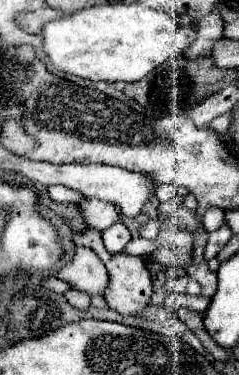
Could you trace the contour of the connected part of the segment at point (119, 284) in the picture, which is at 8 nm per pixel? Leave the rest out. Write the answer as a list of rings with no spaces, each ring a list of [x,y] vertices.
[[[88,228],[82,234],[76,234],[74,242],[76,242],[76,246],[86,246],[86,248],[94,250],[98,254],[98,258],[104,262],[104,266],[110,274],[110,292],[106,292],[108,306],[112,310],[120,312],[122,316],[142,316],[142,312],[150,306],[150,300],[152,300],[152,294],[154,294],[152,292],[152,278],[150,278],[150,272],[148,272],[146,264],[142,262],[142,258],[130,256],[126,252],[122,252],[120,256],[114,256],[114,254],[106,252],[106,248],[102,244],[102,238],[100,238],[100,232],[92,230],[92,228]]]

